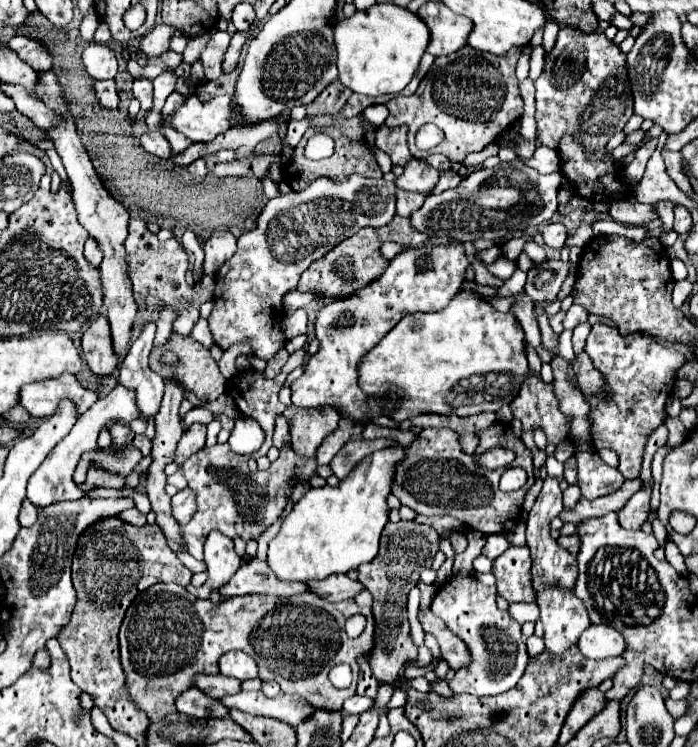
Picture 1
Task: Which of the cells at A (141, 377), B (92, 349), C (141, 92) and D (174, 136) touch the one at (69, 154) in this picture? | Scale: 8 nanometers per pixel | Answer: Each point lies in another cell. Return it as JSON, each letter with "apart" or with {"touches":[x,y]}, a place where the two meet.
{"A":{"touches":[127,352]},"B":{"touches":[110,335]},"C":"apart","D":"apart"}

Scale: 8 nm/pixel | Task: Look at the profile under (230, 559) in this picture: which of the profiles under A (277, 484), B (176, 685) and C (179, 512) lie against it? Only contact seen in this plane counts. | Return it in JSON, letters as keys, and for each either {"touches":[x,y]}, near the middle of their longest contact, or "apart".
{"A":{"touches":[207,536]},"B":{"touches":[194,595]},"C":"apart"}

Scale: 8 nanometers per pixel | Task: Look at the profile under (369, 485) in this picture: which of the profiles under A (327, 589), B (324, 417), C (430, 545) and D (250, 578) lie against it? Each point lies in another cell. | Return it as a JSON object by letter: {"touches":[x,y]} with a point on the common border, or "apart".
{"A":{"touches":[327,577]},"B":"apart","C":{"touches":[378,547]},"D":{"touches":[280,579]}}

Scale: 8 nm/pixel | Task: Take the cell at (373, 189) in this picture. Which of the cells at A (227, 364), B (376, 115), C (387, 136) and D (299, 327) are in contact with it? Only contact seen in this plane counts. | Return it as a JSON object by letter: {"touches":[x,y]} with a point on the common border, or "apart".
{"A":{"touches":[241,341]},"B":"apart","C":"apart","D":{"touches":[283,328]}}

